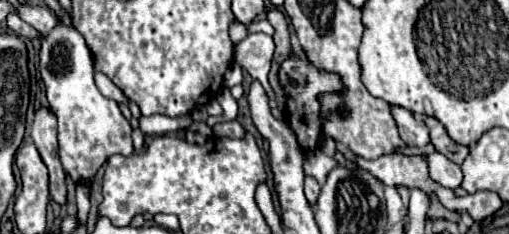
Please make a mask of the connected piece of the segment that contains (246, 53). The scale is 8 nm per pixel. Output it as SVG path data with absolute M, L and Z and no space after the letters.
M261 32L259 34L247 34L235 46L235 62L241 68L245 68L251 74L251 78L255 78L255 80L259 80L263 84L263 88L269 94L269 104L273 116L277 119L282 119L277 103L273 100L273 90L271 90L269 80L267 80L271 60L273 60L273 52L275 52L275 44L273 44L271 36L261 34Z

